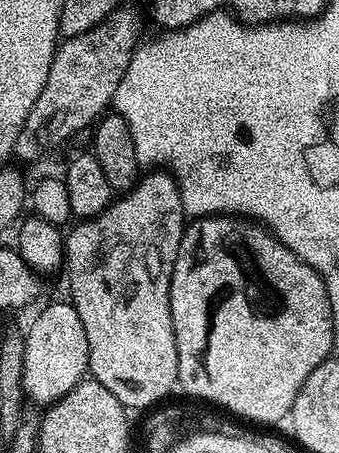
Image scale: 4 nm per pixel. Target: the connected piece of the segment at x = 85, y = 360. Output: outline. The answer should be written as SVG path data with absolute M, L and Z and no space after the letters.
M63 300L63 302L55 302L52 306L47 306L35 319L31 322L31 327L25 330L25 337L23 339L25 344L25 366L23 368L23 393L32 403L38 404L40 407L46 408L51 403L61 400L61 396L68 394L73 387L82 382L89 374L89 340L85 340L85 328L81 324L81 316L77 316L77 308L72 306L70 301Z

